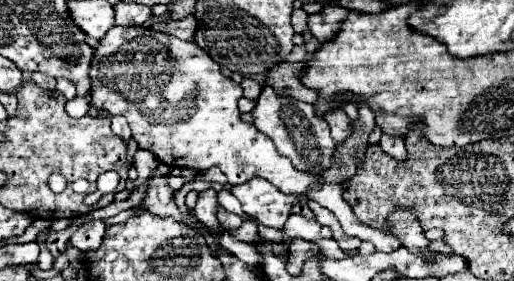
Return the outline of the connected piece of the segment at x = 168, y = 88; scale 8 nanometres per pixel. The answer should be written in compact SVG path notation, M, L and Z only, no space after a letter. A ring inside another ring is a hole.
M114 26L114 28L108 30L108 34L100 40L100 46L94 50L90 78L92 78L92 100L90 100L92 106L94 106L94 108L104 108L104 110L108 110L110 114L122 114L122 116L126 116L126 118L128 118L128 124L130 124L130 128L132 128L132 138L138 142L140 148L150 150L160 162L164 162L164 164L168 164L168 166L172 166L172 164L176 164L176 162L188 162L186 166L192 168L192 170L196 170L196 172L206 172L206 170L212 168L212 166L220 166L220 170L226 174L226 178L228 178L230 184L244 184L244 182L250 180L252 176L260 176L260 178L268 180L270 184L274 184L274 186L276 186L278 190L282 190L282 192L288 192L288 194L308 192L310 200L318 202L320 206L324 206L324 208L328 208L332 214L336 214L336 218L338 218L338 222L342 224L342 230L346 232L346 236L356 236L356 238L360 238L360 240L368 240L368 242L372 242L372 244L376 246L376 250L380 250L380 252L390 252L390 250L396 250L398 246L402 246L402 244L398 244L398 238L394 238L392 234L386 234L386 232L368 228L368 226L364 226L362 222L358 222L356 216L352 214L350 206L348 206L348 204L344 202L344 198L342 198L342 186L340 186L340 184L322 184L322 186L318 186L318 188L312 188L312 184L314 184L314 180L316 180L316 178L312 178L312 174L298 172L288 158L284 158L284 156L280 156L280 154L276 152L276 148L274 148L274 144L270 142L270 138L266 138L262 132L258 132L252 124L242 122L242 120L240 120L240 110L238 110L238 100L242 98L242 86L240 86L238 82L230 80L228 76L224 76L224 74L220 72L220 66L218 66L218 64L210 58L210 54L208 54L206 50L202 50L196 42L184 42L184 40L178 40L178 38L170 38L168 34L154 32L152 28L146 28L146 26ZM184 102L192 102L194 106L192 106L188 112L184 112L184 108L182 108Z

